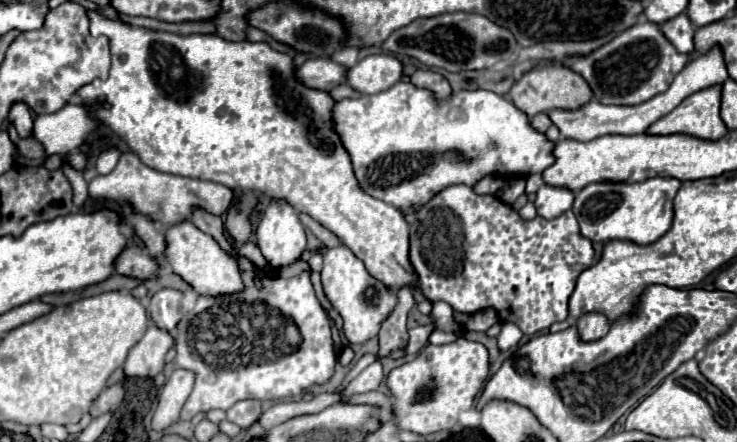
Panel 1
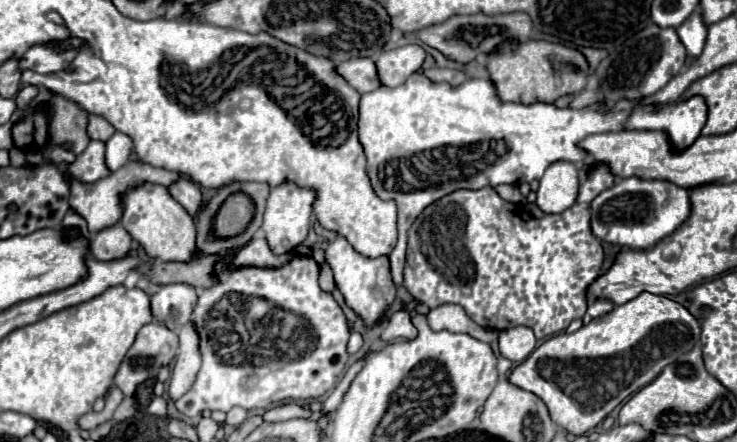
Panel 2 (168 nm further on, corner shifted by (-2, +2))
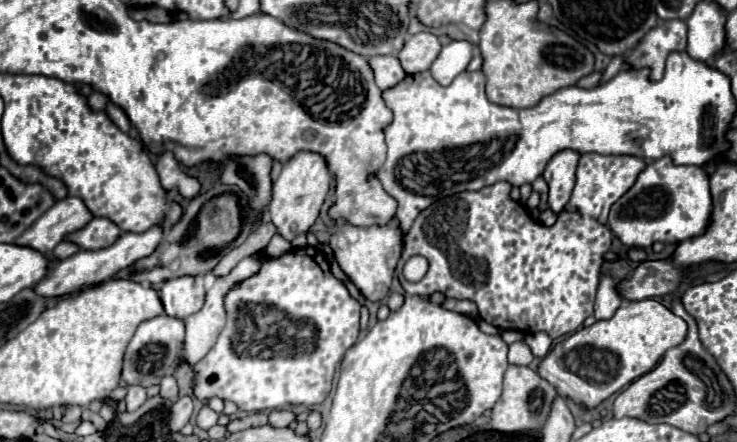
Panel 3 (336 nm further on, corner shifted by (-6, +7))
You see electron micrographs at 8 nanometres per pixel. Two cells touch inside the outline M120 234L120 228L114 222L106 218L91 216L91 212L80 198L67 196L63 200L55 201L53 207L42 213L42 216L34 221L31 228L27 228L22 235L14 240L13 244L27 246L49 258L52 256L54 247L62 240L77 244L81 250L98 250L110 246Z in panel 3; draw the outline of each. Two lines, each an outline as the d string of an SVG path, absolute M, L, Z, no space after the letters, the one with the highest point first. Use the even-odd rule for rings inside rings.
M67 196L63 200L55 201L53 207L42 213L31 228L27 228L13 244L27 246L49 258L54 247L66 235L84 228L92 218L91 212L80 198Z
M93 217L84 228L71 232L64 240L77 244L81 250L98 250L110 246L120 234L120 228L111 220Z

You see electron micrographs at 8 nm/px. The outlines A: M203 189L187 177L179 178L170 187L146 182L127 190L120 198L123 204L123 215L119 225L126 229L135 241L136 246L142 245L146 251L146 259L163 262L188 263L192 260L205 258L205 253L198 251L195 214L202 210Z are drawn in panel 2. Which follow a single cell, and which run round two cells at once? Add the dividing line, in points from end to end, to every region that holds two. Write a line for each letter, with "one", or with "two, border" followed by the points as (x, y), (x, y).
A: two, border (167, 187), (169, 194), (193, 217)

